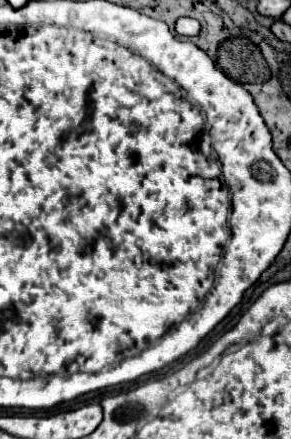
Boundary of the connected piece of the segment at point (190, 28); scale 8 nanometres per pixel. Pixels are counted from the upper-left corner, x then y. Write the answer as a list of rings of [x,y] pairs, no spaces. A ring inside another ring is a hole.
[[[181,17],[175,25],[177,33],[179,35],[199,35],[201,31],[201,23],[197,19],[191,19],[191,17]]]

